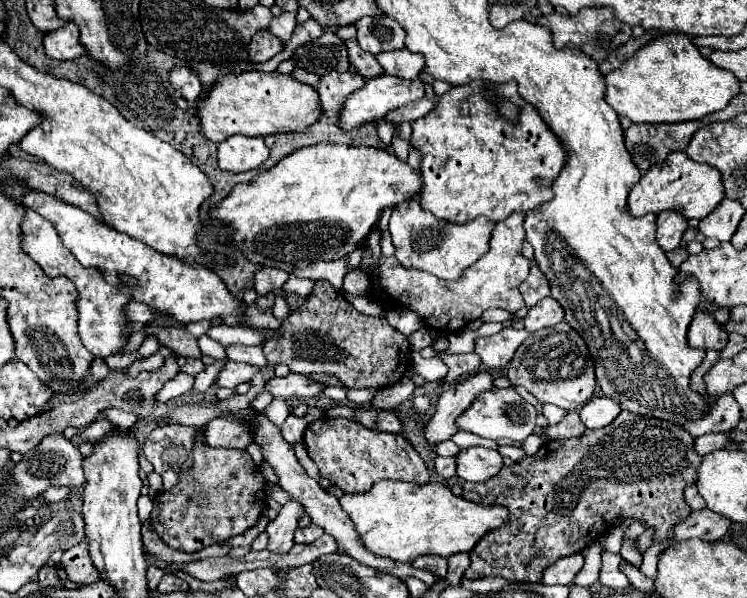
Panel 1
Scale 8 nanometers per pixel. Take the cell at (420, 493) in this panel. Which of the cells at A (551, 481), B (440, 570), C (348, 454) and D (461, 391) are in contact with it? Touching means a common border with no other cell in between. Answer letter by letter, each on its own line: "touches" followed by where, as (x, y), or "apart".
A: touches (486, 505)
B: touches (429, 554)
C: touches (387, 479)
D: apart

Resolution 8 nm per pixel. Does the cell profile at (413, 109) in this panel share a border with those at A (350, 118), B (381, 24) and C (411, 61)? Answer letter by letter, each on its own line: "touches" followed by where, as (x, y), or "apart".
A: touches (404, 105)
B: apart
C: apart

